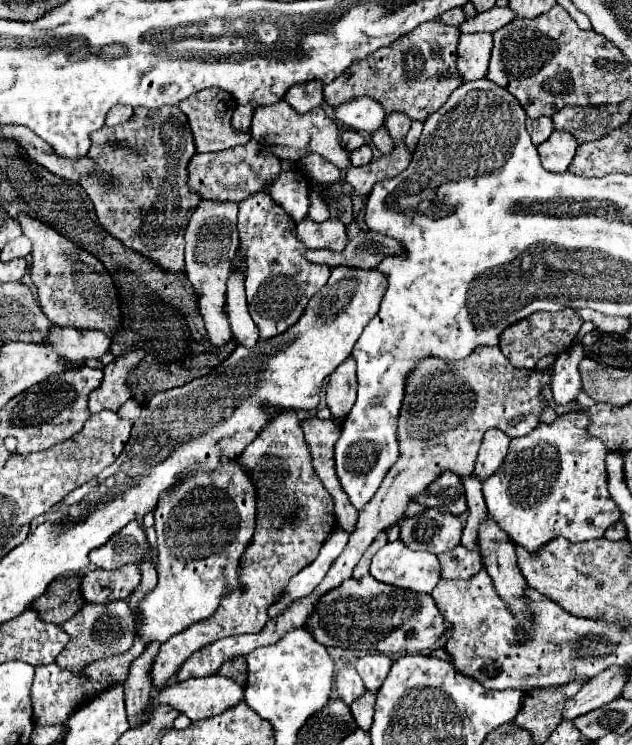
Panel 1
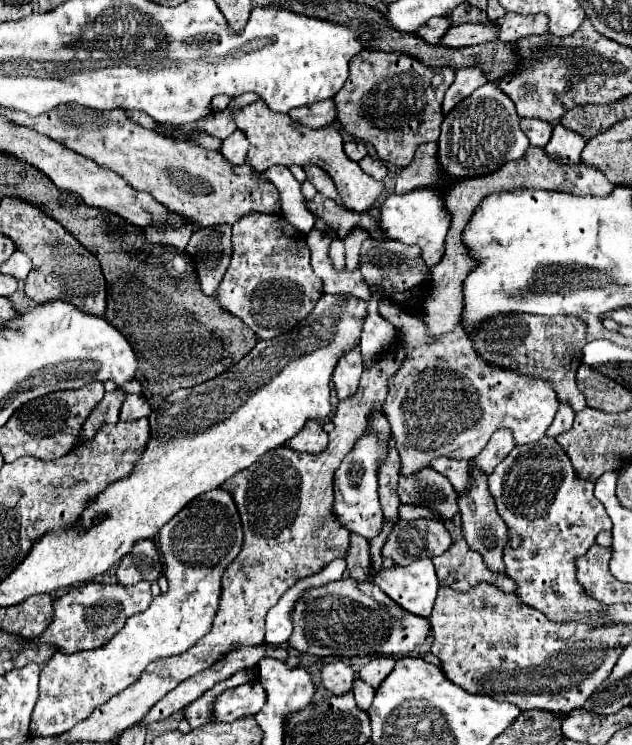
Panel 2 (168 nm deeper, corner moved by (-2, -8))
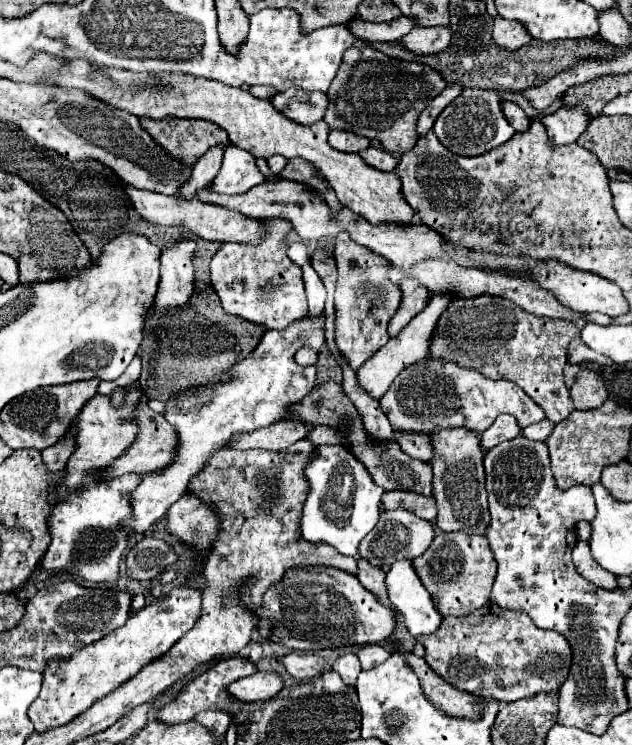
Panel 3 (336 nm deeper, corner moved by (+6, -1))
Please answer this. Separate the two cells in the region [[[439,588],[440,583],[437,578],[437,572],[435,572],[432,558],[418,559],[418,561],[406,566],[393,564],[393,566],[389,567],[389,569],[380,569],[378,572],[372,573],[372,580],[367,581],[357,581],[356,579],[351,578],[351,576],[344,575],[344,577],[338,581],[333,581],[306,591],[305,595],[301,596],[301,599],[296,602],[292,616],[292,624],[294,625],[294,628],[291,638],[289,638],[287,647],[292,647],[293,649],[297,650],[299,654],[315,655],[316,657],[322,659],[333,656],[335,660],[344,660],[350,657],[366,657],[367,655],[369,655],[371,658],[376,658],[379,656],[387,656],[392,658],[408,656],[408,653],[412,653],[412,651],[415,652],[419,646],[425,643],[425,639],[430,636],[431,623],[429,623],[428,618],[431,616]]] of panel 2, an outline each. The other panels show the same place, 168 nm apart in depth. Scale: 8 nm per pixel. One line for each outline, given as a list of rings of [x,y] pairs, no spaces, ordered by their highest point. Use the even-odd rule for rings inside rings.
[[[432,558],[418,559],[406,566],[393,564],[372,573],[372,582],[403,608],[429,618],[440,583]]]
[[[344,575],[338,581],[306,591],[295,604],[292,624],[294,628],[287,647],[292,647],[299,654],[315,655],[322,659],[333,656],[335,660],[367,655],[371,658],[408,656],[408,653],[415,652],[423,645],[431,633],[428,618],[410,613],[402,605],[395,603],[381,588],[374,585],[372,580],[357,581],[348,575]]]

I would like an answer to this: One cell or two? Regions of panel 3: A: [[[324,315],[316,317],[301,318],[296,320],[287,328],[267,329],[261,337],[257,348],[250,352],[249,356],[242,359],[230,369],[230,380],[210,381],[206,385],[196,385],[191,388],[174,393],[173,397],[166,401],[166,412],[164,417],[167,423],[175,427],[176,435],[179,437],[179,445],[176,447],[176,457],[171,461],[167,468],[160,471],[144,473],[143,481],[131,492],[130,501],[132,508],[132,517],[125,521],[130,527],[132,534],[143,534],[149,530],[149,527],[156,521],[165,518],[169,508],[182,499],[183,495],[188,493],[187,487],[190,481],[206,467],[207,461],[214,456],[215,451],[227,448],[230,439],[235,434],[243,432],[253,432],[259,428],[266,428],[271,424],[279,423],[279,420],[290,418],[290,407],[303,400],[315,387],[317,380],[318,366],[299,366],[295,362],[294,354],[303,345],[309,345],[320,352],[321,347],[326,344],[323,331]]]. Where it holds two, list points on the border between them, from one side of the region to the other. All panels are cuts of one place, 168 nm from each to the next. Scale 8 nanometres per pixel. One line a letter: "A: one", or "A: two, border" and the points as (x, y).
A: one

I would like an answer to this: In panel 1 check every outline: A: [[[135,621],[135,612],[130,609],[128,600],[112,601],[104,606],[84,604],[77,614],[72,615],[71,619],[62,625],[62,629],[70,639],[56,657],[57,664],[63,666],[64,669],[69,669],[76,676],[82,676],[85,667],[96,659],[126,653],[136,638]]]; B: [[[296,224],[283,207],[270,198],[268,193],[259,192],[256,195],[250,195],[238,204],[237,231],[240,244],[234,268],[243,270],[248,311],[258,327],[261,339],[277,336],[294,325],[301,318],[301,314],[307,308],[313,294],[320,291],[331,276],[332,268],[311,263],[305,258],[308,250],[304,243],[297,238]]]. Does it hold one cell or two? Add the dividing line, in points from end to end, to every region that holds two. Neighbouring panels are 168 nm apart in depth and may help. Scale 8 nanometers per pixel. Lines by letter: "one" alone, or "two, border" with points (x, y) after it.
A: one
B: one

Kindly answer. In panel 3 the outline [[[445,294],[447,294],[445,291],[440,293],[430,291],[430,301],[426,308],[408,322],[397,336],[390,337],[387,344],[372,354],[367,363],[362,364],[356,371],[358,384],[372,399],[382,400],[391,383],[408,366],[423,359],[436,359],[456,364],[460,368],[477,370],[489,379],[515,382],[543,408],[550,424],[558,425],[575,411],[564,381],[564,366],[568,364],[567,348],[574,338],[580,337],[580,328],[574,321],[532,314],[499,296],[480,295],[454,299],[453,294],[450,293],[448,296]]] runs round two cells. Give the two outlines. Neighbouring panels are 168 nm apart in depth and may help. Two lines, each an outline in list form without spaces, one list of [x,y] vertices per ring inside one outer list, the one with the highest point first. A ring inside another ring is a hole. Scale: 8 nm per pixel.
[[[430,291],[430,301],[424,310],[419,312],[407,326],[397,334],[397,336],[390,337],[385,346],[382,346],[367,359],[367,363],[361,365],[361,368],[356,371],[356,379],[360,387],[368,392],[368,395],[375,400],[382,400],[385,392],[394,382],[395,378],[403,372],[405,368],[415,364],[423,359],[426,359],[428,348],[431,342],[431,335],[435,331],[435,326],[439,321],[439,316],[442,315],[444,309],[447,309],[449,303],[453,298],[453,294],[445,296],[447,292],[440,293]]]
[[[499,296],[452,298],[431,335],[426,359],[477,370],[489,379],[506,379],[523,388],[545,411],[550,424],[558,425],[575,411],[564,381],[568,346],[580,337],[574,321],[525,311]]]

